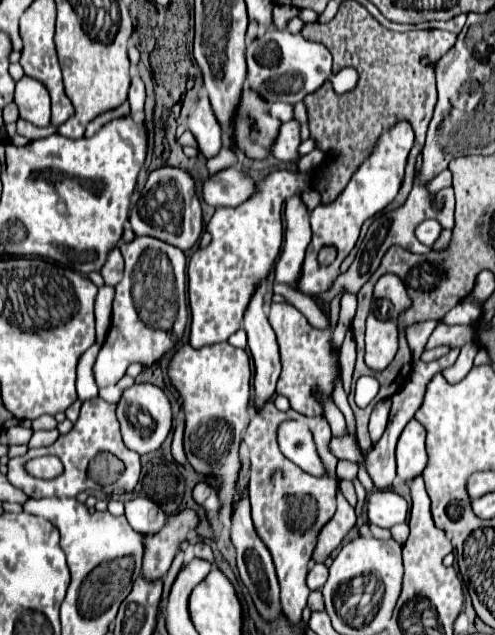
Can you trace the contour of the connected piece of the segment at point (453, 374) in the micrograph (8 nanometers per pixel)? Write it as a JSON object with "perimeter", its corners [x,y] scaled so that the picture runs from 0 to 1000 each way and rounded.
{"perimeter":[[[960,537],[943,540],[943,543],[931,550],[931,556],[927,556],[919,575],[907,578],[903,584],[895,584],[895,594],[899,594],[907,603],[923,603],[923,600],[931,600],[931,597],[952,584],[952,578],[956,578],[956,565],[960,565],[964,553],[968,553],[968,546],[964,546]]]}

